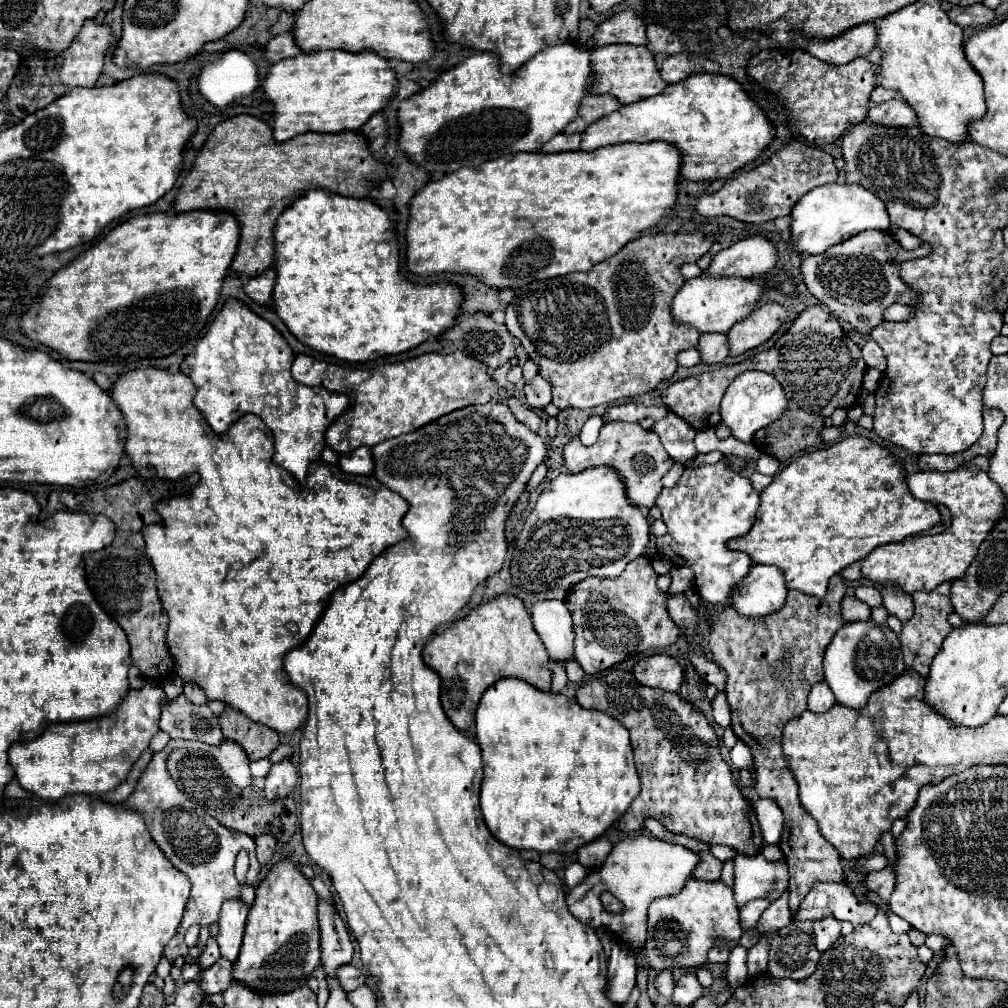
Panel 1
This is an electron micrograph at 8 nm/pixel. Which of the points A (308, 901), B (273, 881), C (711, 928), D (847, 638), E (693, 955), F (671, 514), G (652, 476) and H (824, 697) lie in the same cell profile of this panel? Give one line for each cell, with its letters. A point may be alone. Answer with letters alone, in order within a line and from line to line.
A B
C E
D
F
G
H

